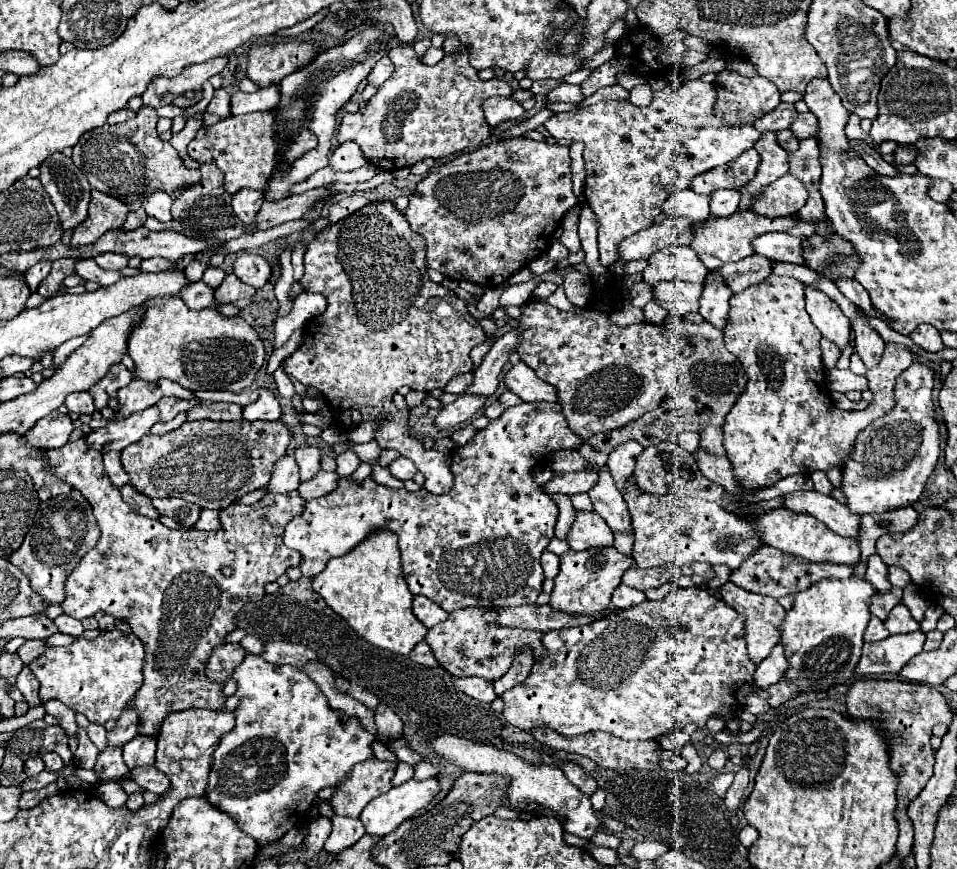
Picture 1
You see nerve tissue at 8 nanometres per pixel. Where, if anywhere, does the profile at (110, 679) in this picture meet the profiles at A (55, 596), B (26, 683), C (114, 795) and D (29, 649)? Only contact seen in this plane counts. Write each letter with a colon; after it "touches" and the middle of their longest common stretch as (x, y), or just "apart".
A: apart
B: touches (36, 682)
C: apart
D: touches (36, 657)

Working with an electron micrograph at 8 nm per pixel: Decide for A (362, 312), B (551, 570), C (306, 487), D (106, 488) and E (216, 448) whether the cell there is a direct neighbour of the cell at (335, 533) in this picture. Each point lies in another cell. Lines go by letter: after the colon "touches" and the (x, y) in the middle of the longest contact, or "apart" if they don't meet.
A: touches (453, 480)
B: touches (541, 564)
C: touches (326, 493)
D: touches (284, 531)
E: apart

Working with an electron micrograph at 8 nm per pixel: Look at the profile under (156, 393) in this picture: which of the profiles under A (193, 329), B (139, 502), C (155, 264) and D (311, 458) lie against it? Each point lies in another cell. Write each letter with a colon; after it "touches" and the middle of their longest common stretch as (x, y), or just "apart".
A: touches (168, 380)
B: apart
C: apart
D: apart

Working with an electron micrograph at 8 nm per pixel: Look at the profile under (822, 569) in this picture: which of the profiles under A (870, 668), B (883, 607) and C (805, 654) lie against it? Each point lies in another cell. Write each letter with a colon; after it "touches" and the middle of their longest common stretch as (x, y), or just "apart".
A: apart
B: apart
C: touches (822, 579)

